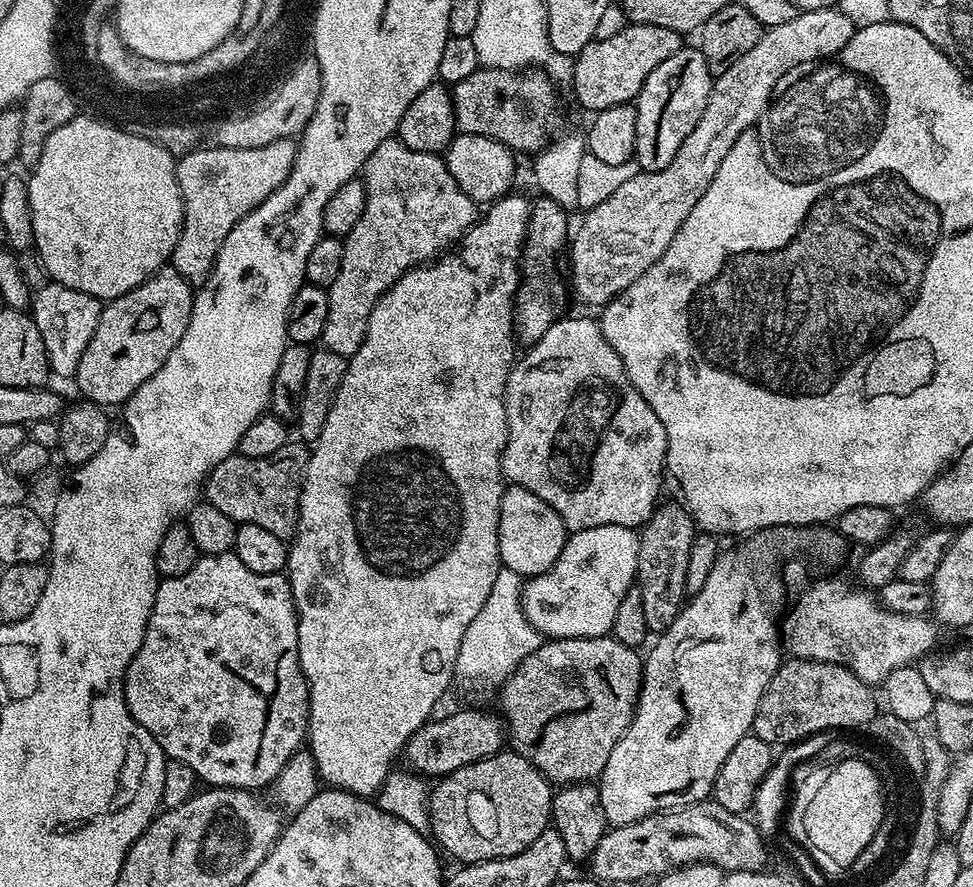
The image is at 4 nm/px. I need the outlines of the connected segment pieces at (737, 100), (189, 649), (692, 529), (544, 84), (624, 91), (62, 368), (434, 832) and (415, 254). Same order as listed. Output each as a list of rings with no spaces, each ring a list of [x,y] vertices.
[[[761,31],[757,44],[752,47],[747,54],[742,54],[734,66],[730,66],[725,72],[719,73],[712,81],[710,98],[706,102],[706,110],[702,110],[702,118],[698,118],[698,126],[678,146],[678,154],[674,154],[674,162],[666,166],[666,170],[657,172],[639,172],[630,182],[622,182],[606,202],[598,202],[598,206],[587,209],[583,213],[584,221],[580,224],[580,229],[575,229],[570,240],[570,252],[572,248],[572,282],[576,286],[576,296],[584,304],[597,304],[603,306],[630,282],[638,282],[646,270],[654,262],[666,254],[666,246],[678,234],[682,222],[686,222],[686,214],[694,210],[698,198],[706,194],[706,186],[709,178],[714,178],[714,174],[720,166],[720,156],[728,152],[728,144],[732,144],[736,132],[744,128],[744,124],[752,121],[752,112],[764,104],[764,96],[768,93],[768,33]]]
[[[230,551],[217,556],[201,555],[196,565],[186,570],[186,574],[161,579],[156,586],[154,606],[150,610],[142,646],[138,654],[134,654],[124,675],[124,701],[132,717],[156,739],[165,757],[190,766],[197,781],[205,780],[205,785],[217,788],[267,789],[290,757],[301,751],[308,731],[308,683],[298,658],[298,616],[287,575],[279,572],[254,574],[254,570],[244,565],[242,558]]]
[[[661,503],[638,532],[636,546],[636,579],[642,594],[642,610],[646,614],[649,633],[665,632],[678,618],[686,600],[686,565],[690,562],[690,546],[698,535],[696,522],[683,503]]]
[[[477,68],[470,78],[451,85],[452,105],[456,115],[456,127],[466,134],[478,134],[482,138],[494,138],[511,148],[513,153],[535,154],[548,143],[552,115],[556,112],[557,85],[544,70],[498,70]]]
[[[625,23],[618,34],[611,38],[594,39],[576,55],[570,68],[572,92],[588,114],[601,112],[610,106],[631,104],[639,97],[646,78],[650,78],[650,74],[654,74],[666,58],[678,54],[685,44],[681,33],[666,30],[666,26]]]
[[[50,282],[45,288],[35,289],[30,315],[38,326],[38,334],[42,334],[42,342],[48,355],[48,366],[53,377],[75,377],[78,362],[82,362],[82,354],[86,354],[90,338],[94,338],[94,330],[98,326],[98,318],[103,309],[104,304],[98,298],[82,290],[74,290],[70,286]]]
[[[495,752],[490,758],[470,762],[470,766],[462,766],[462,770],[454,770],[449,776],[439,777],[435,784],[428,798],[430,836],[443,851],[445,848],[454,859],[460,860],[456,862],[461,865],[518,854],[530,847],[540,837],[542,830],[550,826],[553,785],[536,769],[531,760],[522,758],[517,752]]]
[[[399,138],[382,142],[378,150],[370,154],[362,169],[362,179],[366,186],[366,208],[362,210],[362,218],[358,218],[358,226],[343,237],[342,270],[338,270],[338,278],[327,288],[330,314],[326,314],[326,330],[322,337],[323,347],[345,358],[351,358],[362,346],[368,319],[382,294],[386,294],[404,272],[437,259],[442,250],[451,249],[478,219],[476,201],[454,182],[443,155],[410,150]]]

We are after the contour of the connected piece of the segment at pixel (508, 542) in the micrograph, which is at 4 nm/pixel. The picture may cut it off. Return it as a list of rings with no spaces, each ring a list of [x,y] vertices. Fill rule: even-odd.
[[[517,484],[505,487],[498,514],[498,554],[503,567],[514,570],[514,574],[522,578],[542,574],[558,562],[558,554],[562,554],[562,546],[569,535],[559,514],[546,506],[538,494],[530,494],[530,490]]]

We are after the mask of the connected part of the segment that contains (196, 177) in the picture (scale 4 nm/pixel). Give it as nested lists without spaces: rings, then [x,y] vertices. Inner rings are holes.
[[[278,138],[270,146],[257,148],[221,148],[201,146],[176,160],[176,177],[184,199],[184,225],[172,251],[170,267],[193,286],[205,284],[226,234],[250,210],[262,203],[286,182],[292,172],[297,141]]]

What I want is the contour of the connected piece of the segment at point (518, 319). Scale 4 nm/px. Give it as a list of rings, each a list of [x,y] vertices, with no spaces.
[[[540,198],[537,201],[532,204],[532,213],[528,219],[528,235],[524,238],[524,251],[522,253],[522,283],[516,292],[514,305],[514,335],[517,341],[524,346],[536,344],[538,338],[542,338],[542,334],[546,334],[546,330],[550,330],[550,326],[558,319],[556,308],[552,305],[552,283],[556,280],[556,259],[559,258],[563,248],[565,251],[570,240],[570,228],[568,232],[569,213],[553,200]]]

